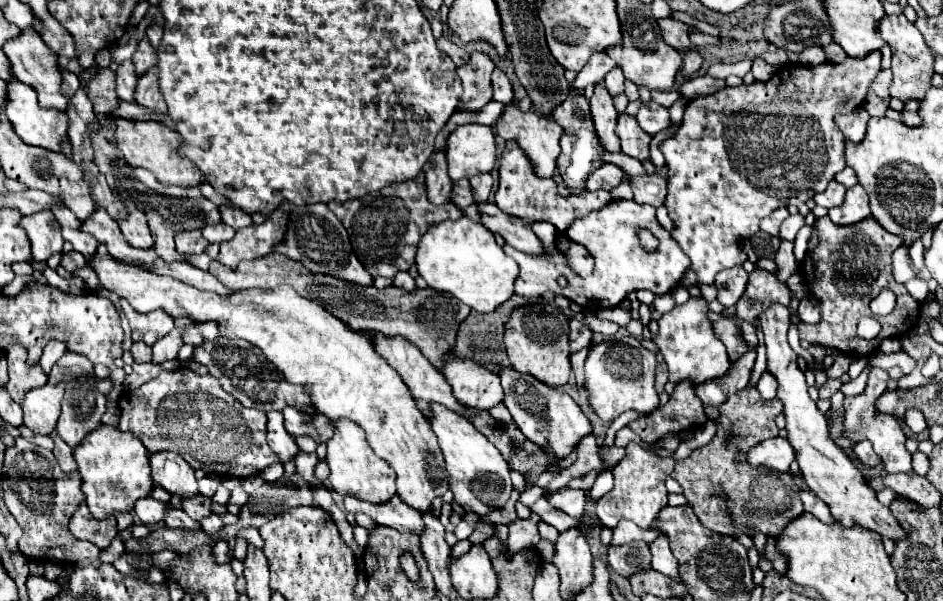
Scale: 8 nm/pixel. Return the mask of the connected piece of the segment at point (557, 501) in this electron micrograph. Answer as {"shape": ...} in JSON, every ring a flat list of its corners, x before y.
{"shape":[[562,488,560,492,556,492,552,498,548,498,548,502,554,508,560,508,562,512,566,512,572,518,582,518,586,512,586,502,588,496,584,490,570,490,570,488]]}

